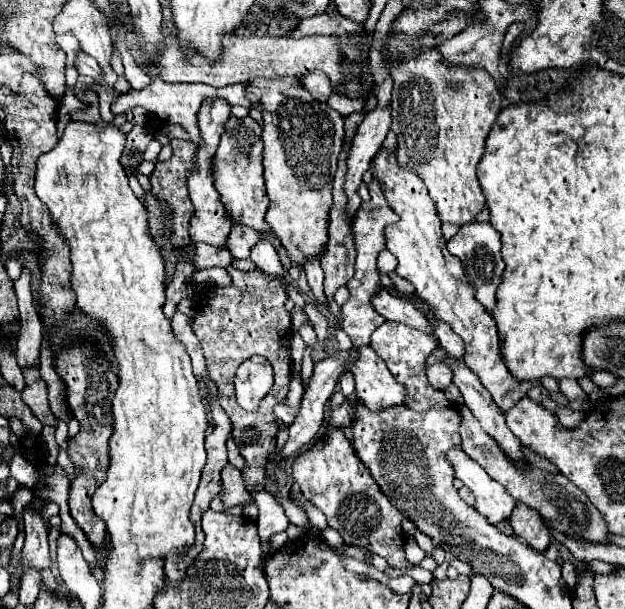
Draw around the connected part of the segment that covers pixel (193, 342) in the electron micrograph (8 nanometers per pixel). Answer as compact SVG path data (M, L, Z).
M176 312L174 318L172 318L172 332L186 346L186 350L190 354L190 360L192 360L192 366L194 366L194 376L206 384L208 378L206 378L204 354L202 354L202 346L200 346L198 338L194 336L194 332L190 328L190 318L182 312Z

